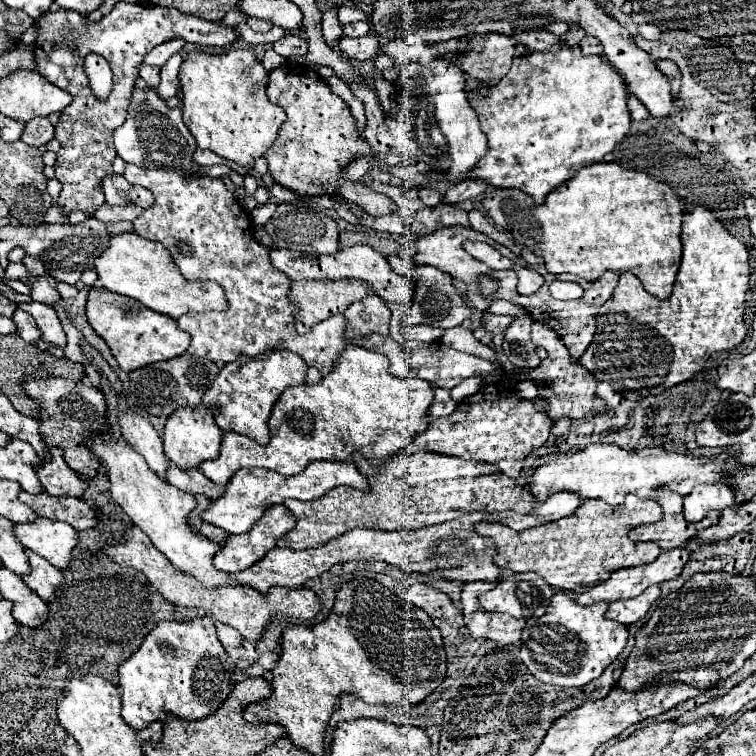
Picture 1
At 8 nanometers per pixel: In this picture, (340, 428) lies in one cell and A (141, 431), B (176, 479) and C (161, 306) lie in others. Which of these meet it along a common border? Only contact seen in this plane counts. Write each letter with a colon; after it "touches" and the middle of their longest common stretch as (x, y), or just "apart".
A: apart
B: touches (211, 479)
C: apart

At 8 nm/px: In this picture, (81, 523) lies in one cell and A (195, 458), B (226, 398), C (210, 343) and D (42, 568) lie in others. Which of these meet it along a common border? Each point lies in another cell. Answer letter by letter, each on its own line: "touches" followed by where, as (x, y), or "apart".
A: apart
B: apart
C: apart
D: apart

